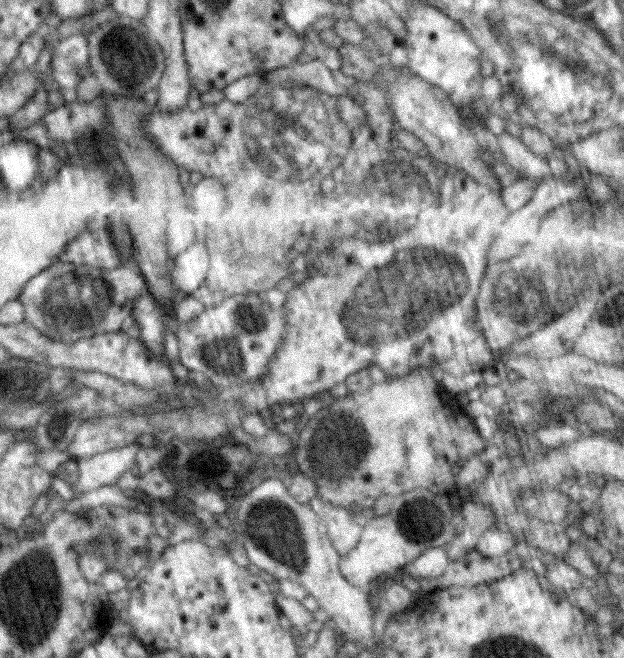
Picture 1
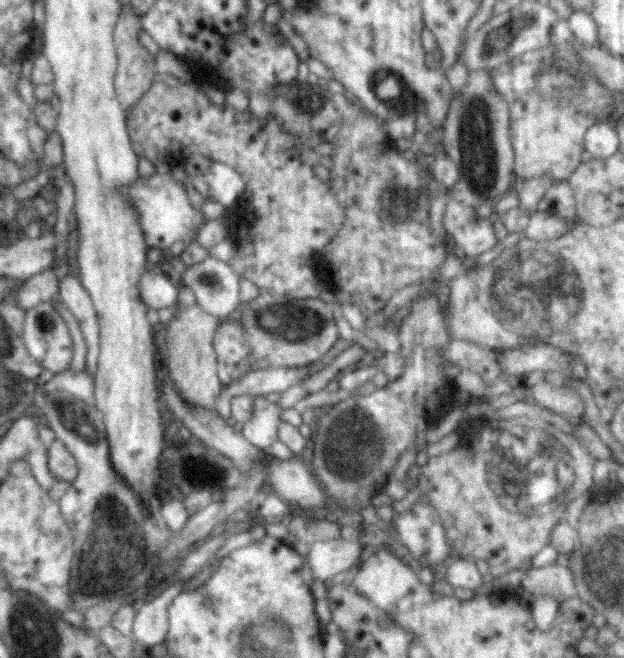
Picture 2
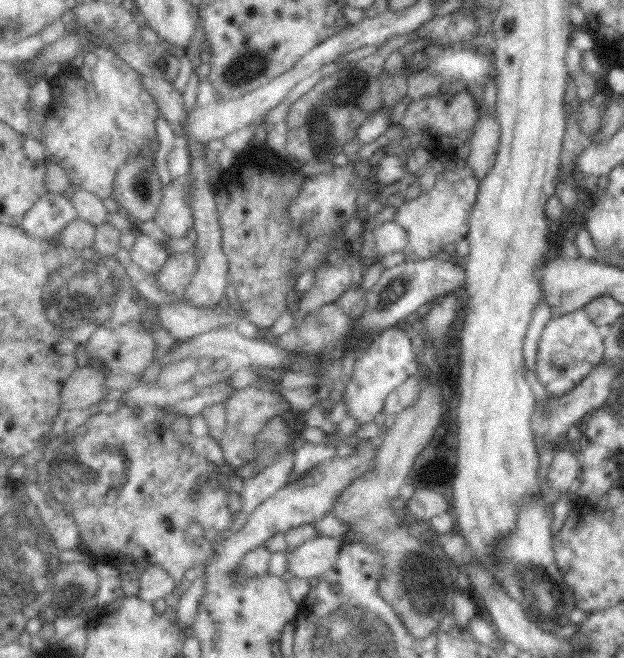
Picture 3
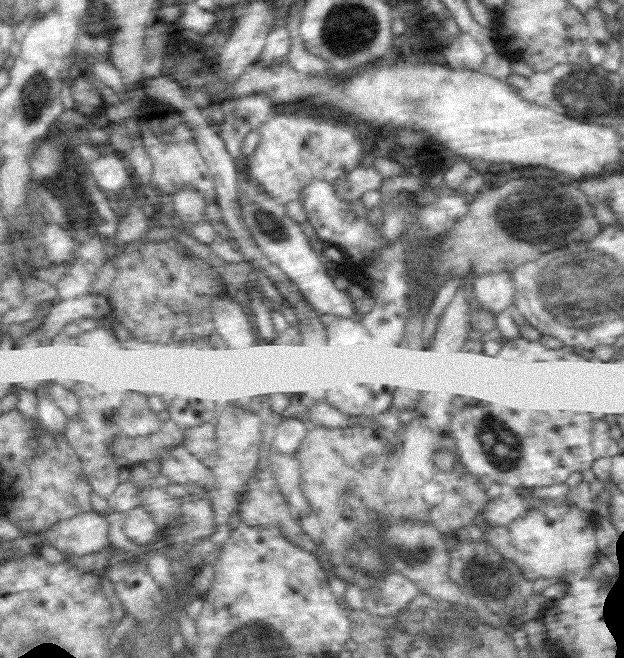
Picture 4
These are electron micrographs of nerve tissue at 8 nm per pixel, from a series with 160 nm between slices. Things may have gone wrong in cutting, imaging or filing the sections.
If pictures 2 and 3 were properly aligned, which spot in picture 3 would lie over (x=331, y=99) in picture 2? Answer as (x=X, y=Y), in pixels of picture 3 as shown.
(x=292, y=99)

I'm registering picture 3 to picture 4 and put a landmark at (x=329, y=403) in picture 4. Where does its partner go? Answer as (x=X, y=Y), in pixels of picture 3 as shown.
(x=228, y=411)

